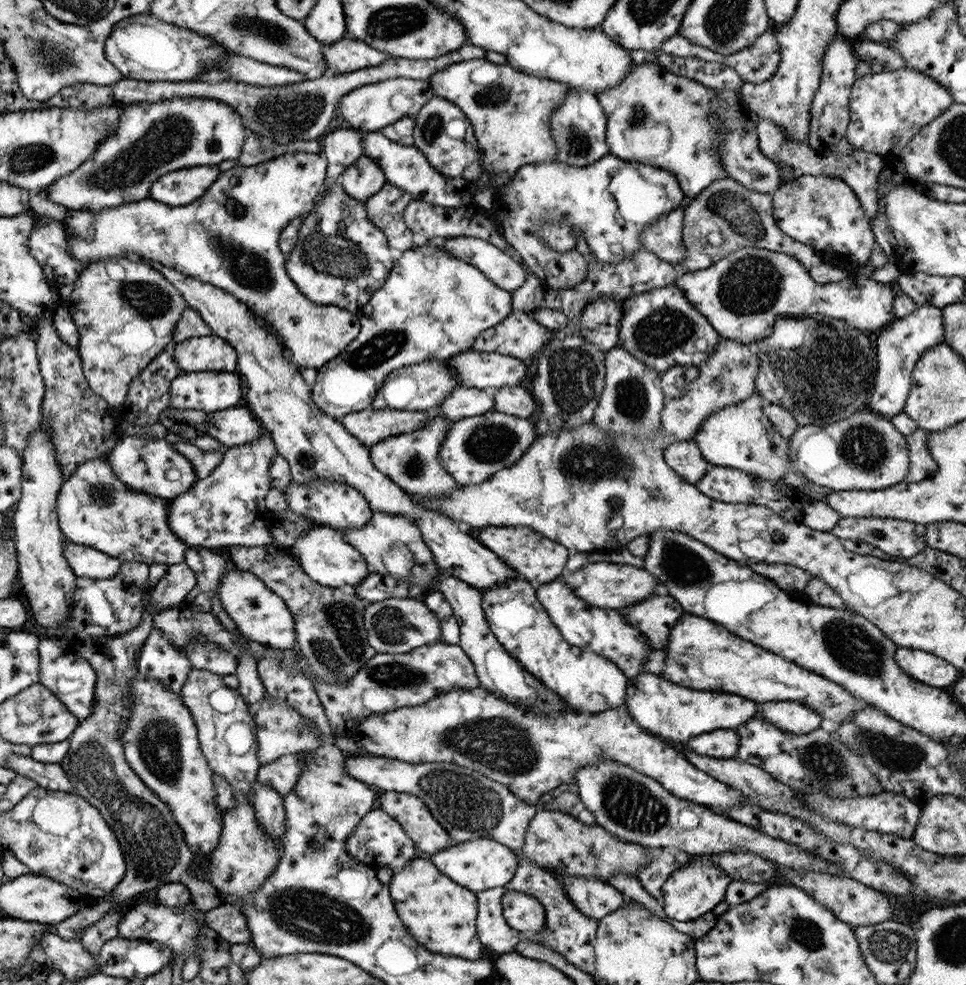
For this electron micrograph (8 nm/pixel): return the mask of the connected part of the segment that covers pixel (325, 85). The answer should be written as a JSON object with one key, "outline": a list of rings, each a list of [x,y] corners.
{"outline":[[[466,41],[463,46],[459,46],[459,50],[447,52],[447,54],[443,54],[443,56],[439,56],[439,58],[431,58],[431,60],[411,60],[396,57],[389,60],[383,60],[383,62],[381,62],[381,64],[377,64],[377,66],[363,68],[355,72],[333,74],[331,76],[323,76],[311,80],[305,79],[303,81],[281,86],[257,86],[243,84],[229,78],[222,80],[221,82],[208,84],[198,80],[179,82],[140,81],[127,78],[127,76],[125,76],[111,85],[111,92],[114,100],[119,103],[122,102],[124,105],[137,102],[155,103],[163,100],[171,100],[171,98],[203,98],[209,100],[219,100],[219,102],[227,104],[227,106],[229,106],[229,108],[231,108],[231,110],[239,116],[241,124],[247,128],[248,132],[255,132],[255,134],[259,134],[259,136],[263,136],[269,141],[275,142],[275,144],[315,140],[320,145],[319,148],[321,150],[321,147],[323,146],[323,137],[329,134],[324,133],[325,128],[327,128],[327,124],[329,124],[329,122],[331,122],[331,118],[333,118],[333,110],[337,107],[339,99],[341,99],[345,93],[353,90],[353,88],[395,77],[427,80],[431,74],[435,74],[437,70],[443,70],[443,68],[445,68],[445,66],[449,66],[449,64],[457,64],[465,60],[485,59],[485,54],[486,51]]]}

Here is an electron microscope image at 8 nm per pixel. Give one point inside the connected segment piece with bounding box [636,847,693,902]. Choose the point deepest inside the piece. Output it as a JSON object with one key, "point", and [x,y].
{"point":[664,862]}

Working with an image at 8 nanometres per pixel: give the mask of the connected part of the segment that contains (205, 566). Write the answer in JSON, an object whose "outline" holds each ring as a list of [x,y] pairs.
{"outline":[[[191,547],[185,552],[183,562],[195,575],[195,586],[187,592],[183,605],[199,612],[212,614],[225,626],[229,633],[235,633],[236,627],[227,612],[221,608],[217,598],[219,575],[227,567],[227,556],[222,556],[210,547]]]}

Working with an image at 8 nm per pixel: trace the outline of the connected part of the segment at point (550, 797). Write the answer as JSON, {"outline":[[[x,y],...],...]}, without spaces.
{"outline":[[[574,782],[561,784],[541,795],[537,808],[538,810],[555,810],[567,813],[579,820],[583,825],[593,825],[596,822],[592,814],[586,808],[583,808]]]}

